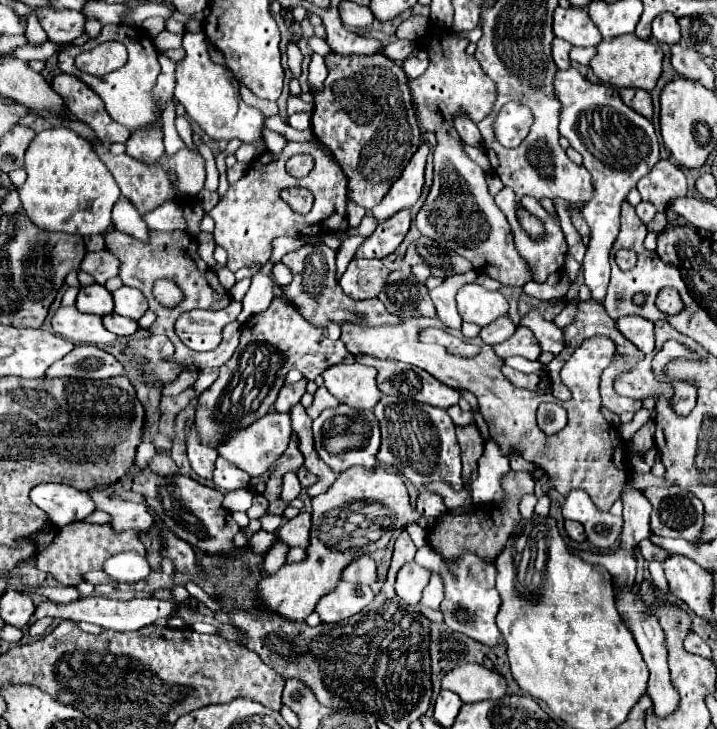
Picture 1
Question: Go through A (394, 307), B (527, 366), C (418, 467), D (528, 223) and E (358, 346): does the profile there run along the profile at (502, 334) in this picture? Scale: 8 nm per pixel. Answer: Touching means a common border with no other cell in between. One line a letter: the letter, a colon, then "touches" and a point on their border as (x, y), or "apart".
A: apart
B: apart
C: apart
D: apart
E: touches (484, 342)

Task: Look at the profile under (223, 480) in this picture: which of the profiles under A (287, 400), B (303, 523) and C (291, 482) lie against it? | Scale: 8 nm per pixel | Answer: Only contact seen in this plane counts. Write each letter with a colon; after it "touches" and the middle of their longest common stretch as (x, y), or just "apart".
A: apart
B: apart
C: apart

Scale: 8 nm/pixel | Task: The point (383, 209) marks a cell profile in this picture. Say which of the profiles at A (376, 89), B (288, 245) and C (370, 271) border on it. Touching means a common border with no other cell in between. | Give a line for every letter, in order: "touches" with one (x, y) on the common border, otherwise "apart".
A: touches (399, 177)
B: apart
C: apart

